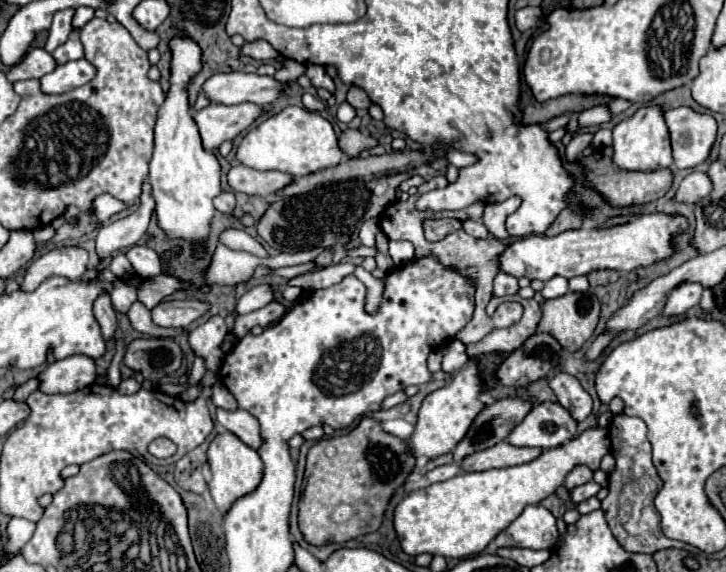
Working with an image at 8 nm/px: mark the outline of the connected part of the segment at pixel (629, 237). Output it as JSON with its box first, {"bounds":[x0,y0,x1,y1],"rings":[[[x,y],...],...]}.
{"bounds":[501,213,687,281],"rings":[[[665,213],[639,215],[629,223],[611,225],[611,227],[591,227],[591,229],[573,229],[563,231],[555,237],[547,235],[529,235],[515,241],[501,253],[501,271],[511,271],[513,277],[529,277],[549,281],[557,275],[571,279],[577,275],[589,275],[597,269],[617,269],[633,271],[637,267],[647,267],[661,259],[667,259],[671,249],[671,237],[687,229],[685,217],[669,217]]]}

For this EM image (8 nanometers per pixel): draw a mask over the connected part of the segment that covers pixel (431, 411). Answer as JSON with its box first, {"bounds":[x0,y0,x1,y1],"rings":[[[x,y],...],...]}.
{"bounds":[407,359,483,459],"rings":[[[473,359],[467,361],[467,367],[463,371],[459,371],[451,385],[433,391],[433,395],[427,395],[419,413],[417,413],[417,423],[415,423],[415,431],[409,437],[407,445],[413,457],[421,457],[425,455],[427,459],[435,459],[443,453],[453,451],[453,447],[463,439],[465,431],[469,429],[469,423],[473,423],[473,415],[477,415],[477,411],[481,411],[483,403],[479,403],[479,393],[483,391],[481,387],[481,379],[477,373],[477,363]]]}

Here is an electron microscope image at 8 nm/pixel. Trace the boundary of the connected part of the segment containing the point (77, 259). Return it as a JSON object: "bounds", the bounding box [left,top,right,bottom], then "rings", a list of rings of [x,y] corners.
{"bounds":[21,247,87,291],"rings":[[[61,247],[53,249],[39,259],[35,259],[23,277],[21,291],[35,291],[45,279],[59,275],[69,281],[79,281],[87,271],[87,251],[81,247]]]}

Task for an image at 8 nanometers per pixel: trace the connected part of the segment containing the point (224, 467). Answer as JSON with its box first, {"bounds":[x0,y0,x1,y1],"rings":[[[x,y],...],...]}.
{"bounds":[207,431,261,513],"rings":[[[229,431],[219,433],[211,441],[207,449],[207,457],[213,473],[213,479],[209,481],[209,493],[223,513],[225,507],[229,507],[233,499],[237,499],[237,495],[245,495],[245,491],[253,491],[253,487],[257,487],[257,483],[261,481],[261,459],[257,459],[257,451],[247,447],[239,437],[235,437]]]}

